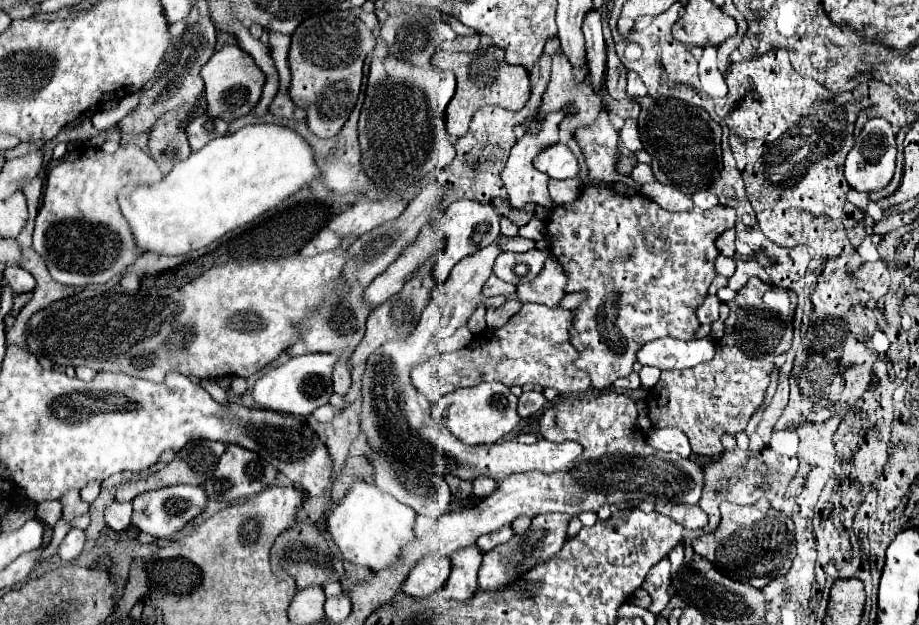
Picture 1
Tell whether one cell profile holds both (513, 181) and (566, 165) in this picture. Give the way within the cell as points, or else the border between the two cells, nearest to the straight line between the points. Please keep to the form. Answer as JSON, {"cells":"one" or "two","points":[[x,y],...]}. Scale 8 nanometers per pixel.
{"cells":"two","points":[[551,178],[545,173],[538,171],[534,167],[533,160],[542,149],[559,143]]}

